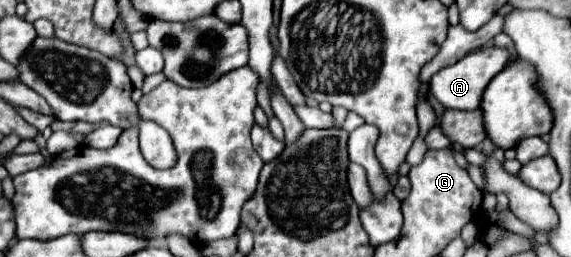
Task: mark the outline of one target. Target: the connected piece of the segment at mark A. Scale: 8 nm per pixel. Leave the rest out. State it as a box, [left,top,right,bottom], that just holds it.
[429,47,509,111]

